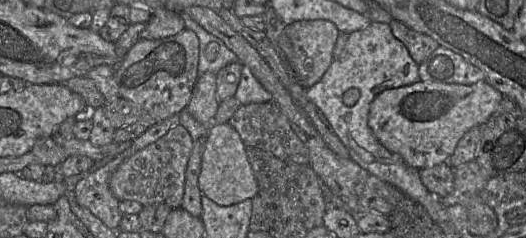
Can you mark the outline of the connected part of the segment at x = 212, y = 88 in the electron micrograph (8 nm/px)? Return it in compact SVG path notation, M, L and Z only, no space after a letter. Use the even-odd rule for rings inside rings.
M205 73L198 77L186 110L202 124L213 123L219 102L216 97L217 76Z

